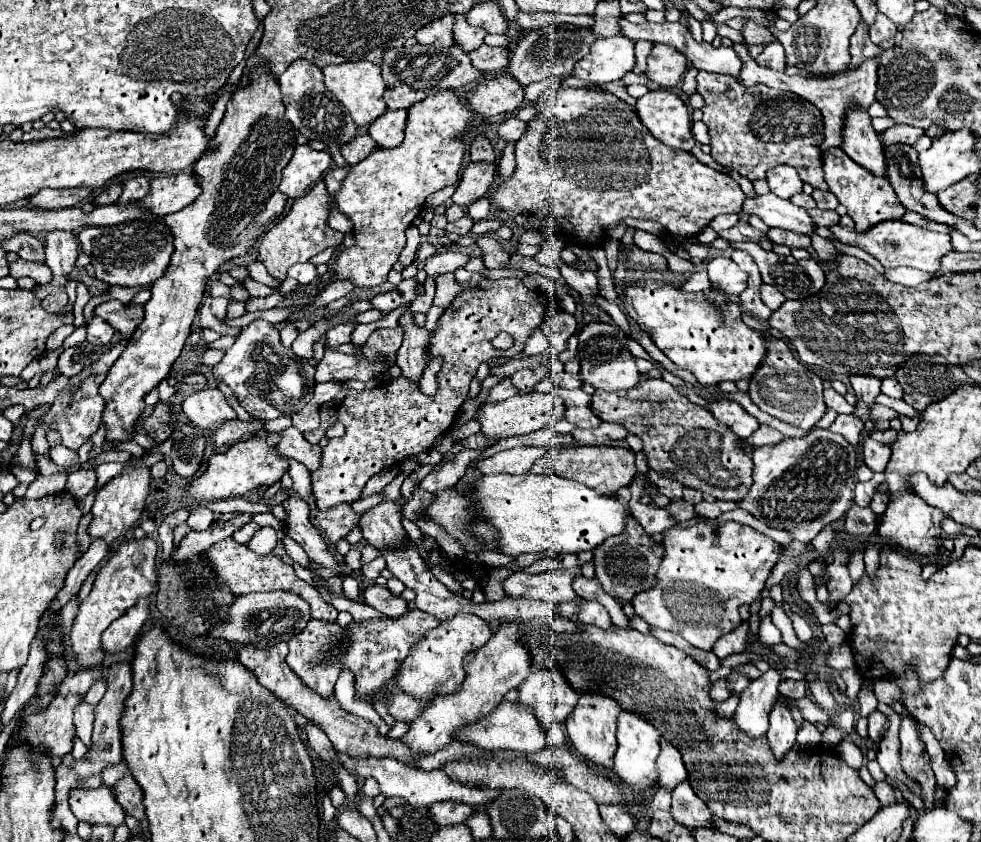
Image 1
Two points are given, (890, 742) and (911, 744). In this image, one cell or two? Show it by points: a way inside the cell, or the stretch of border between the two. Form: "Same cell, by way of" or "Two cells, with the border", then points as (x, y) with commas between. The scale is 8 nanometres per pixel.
Two cells, with the border (901, 718), (899, 733), (901, 744), (900, 766), (902, 766), (905, 775), (919, 783), (924, 797)

